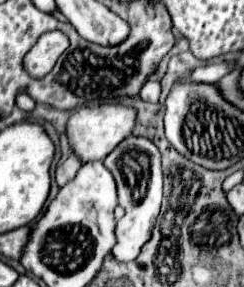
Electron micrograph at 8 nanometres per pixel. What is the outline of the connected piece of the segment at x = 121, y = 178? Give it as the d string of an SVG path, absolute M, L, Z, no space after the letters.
M129 135L103 159L103 163L113 173L119 193L119 205L125 207L125 217L119 219L115 227L117 245L113 249L113 255L119 261L133 261L139 255L141 247L149 241L155 219L161 209L163 179L165 179L161 169L161 153L149 137Z

